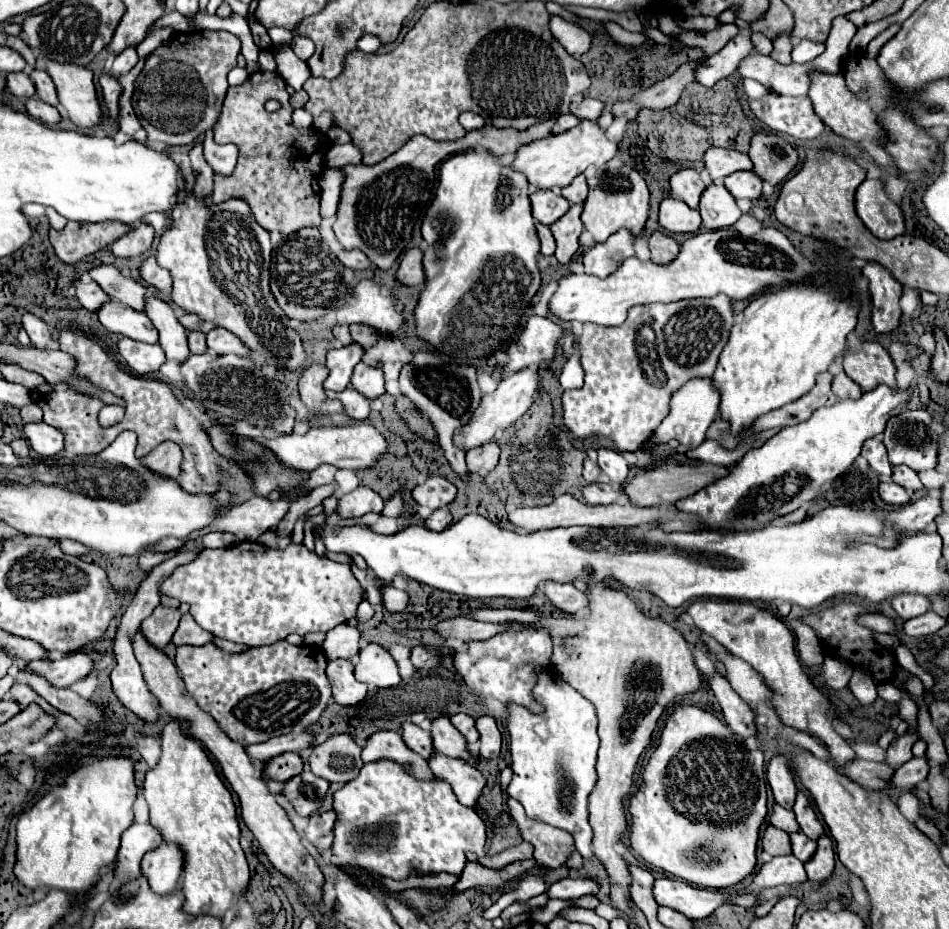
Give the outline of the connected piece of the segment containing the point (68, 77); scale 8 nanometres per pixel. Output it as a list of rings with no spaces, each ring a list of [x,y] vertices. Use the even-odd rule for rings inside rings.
[[[44,61],[46,71],[58,89],[60,105],[66,109],[68,119],[78,127],[96,127],[102,123],[102,107],[92,81],[92,71],[78,65],[60,65]]]

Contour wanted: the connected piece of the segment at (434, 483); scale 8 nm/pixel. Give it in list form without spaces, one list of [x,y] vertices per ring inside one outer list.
[[[430,475],[422,485],[416,485],[412,489],[412,499],[418,505],[430,507],[430,509],[446,507],[448,503],[452,503],[454,497],[456,497],[456,487],[438,475]]]

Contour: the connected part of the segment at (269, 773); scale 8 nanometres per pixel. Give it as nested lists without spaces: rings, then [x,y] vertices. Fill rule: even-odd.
[[[284,753],[272,759],[266,769],[264,769],[264,779],[266,781],[280,781],[286,783],[288,779],[300,775],[304,769],[304,759],[298,753]]]

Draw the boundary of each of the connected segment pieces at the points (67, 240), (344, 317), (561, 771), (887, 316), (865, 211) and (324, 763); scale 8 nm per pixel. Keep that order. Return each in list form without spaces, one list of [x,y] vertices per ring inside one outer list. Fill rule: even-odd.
[[[68,221],[62,231],[50,229],[50,243],[56,255],[66,263],[74,265],[100,249],[106,249],[112,239],[122,237],[124,233],[132,231],[118,221],[112,223],[78,223]]]
[[[362,279],[354,287],[354,303],[336,311],[338,325],[362,323],[380,333],[404,337],[404,317],[396,309],[396,299],[382,291],[382,285],[372,279]]]
[[[536,667],[536,687],[532,695],[544,707],[540,715],[528,711],[528,707],[520,707],[516,703],[508,703],[508,733],[510,733],[510,755],[512,755],[512,781],[508,785],[508,795],[516,799],[530,819],[538,819],[552,827],[560,827],[574,837],[576,849],[584,859],[592,857],[592,827],[588,823],[588,795],[596,785],[596,751],[598,751],[598,735],[596,735],[596,711],[588,699],[584,699],[578,691],[560,679],[554,671],[540,671]]]
[[[868,263],[862,273],[870,279],[874,329],[878,333],[892,333],[900,327],[902,285],[878,263]]]
[[[866,179],[856,191],[856,213],[878,239],[894,239],[904,233],[900,207],[886,195],[880,179]]]
[[[334,735],[314,747],[308,763],[314,775],[324,777],[330,783],[348,783],[356,779],[360,767],[364,765],[360,751],[362,749],[350,735]]]

